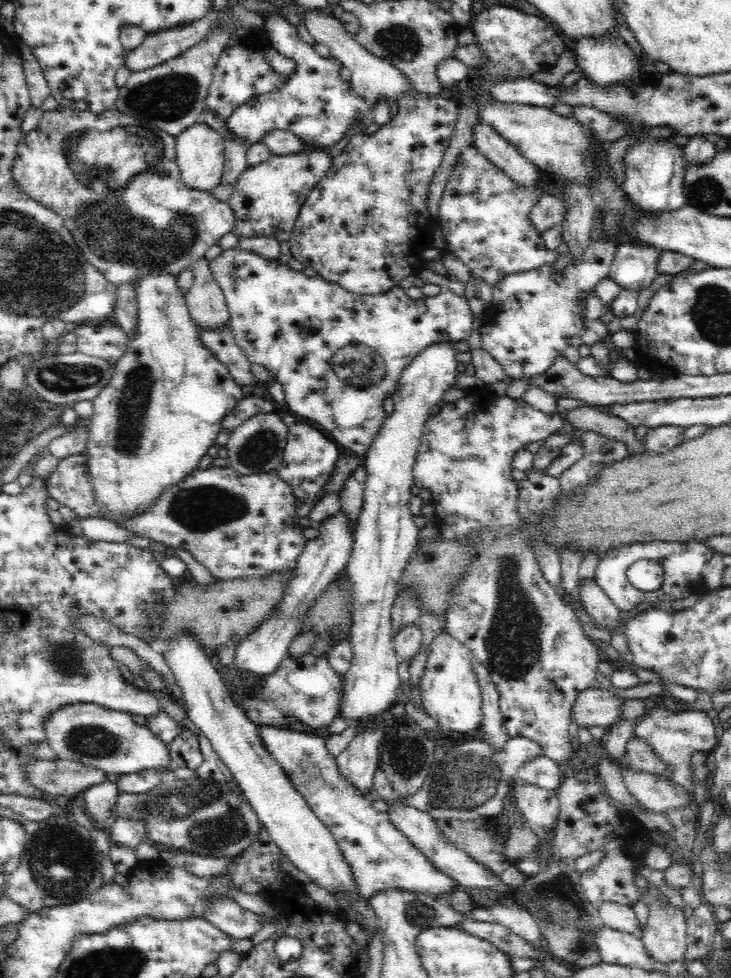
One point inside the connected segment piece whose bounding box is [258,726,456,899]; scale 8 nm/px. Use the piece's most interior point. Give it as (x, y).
(381, 858)

